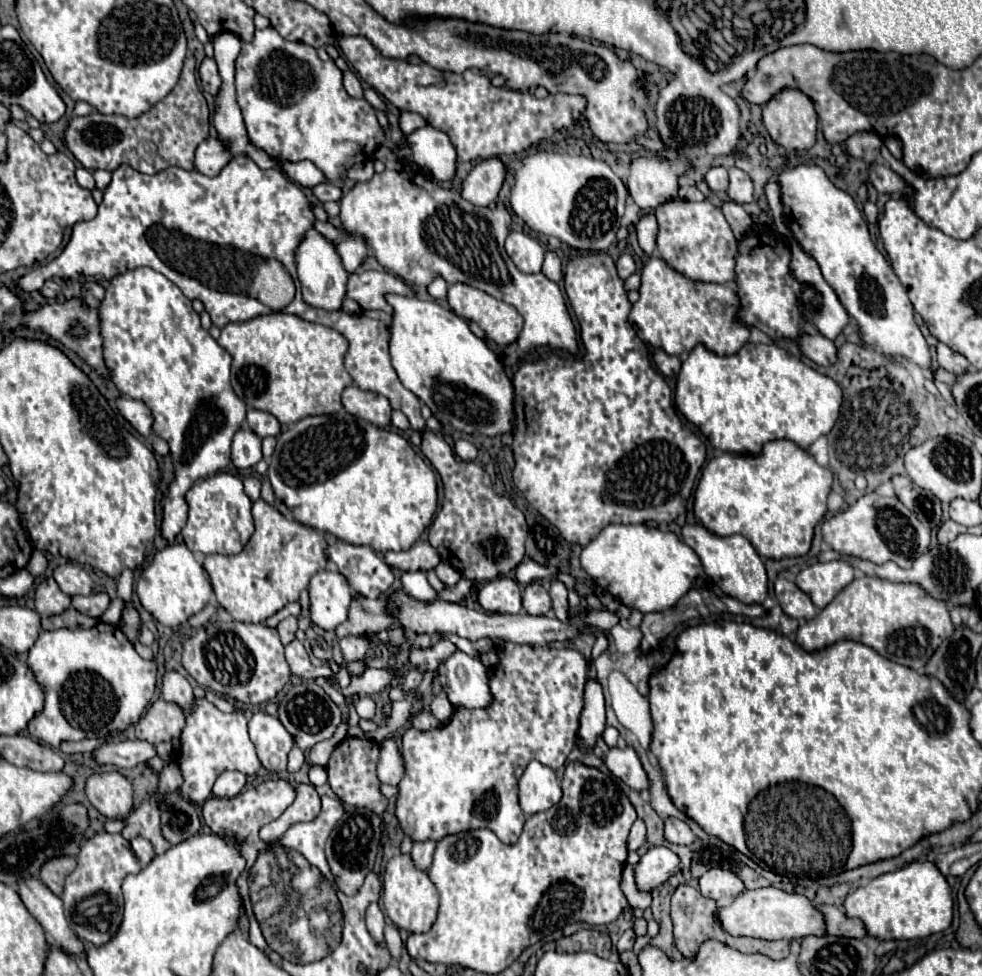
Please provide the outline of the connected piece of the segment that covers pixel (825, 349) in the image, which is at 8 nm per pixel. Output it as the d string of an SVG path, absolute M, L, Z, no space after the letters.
M816 333L816 335L800 335L798 345L800 345L802 353L804 353L810 361L814 361L816 365L830 367L830 365L834 365L836 359L838 359L838 355L836 355L838 349L836 349L836 345L834 345L830 339L822 337L820 333Z

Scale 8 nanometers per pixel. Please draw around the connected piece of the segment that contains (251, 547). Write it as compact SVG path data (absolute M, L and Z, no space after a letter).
M262 497L252 503L256 531L250 543L238 555L206 555L204 569L210 575L218 603L234 621L262 623L284 605L298 601L300 591L308 587L310 577L328 563L328 537L302 523L286 519L276 507Z

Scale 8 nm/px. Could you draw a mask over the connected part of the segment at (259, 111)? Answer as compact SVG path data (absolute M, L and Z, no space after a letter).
M272 27L254 31L254 39L242 43L240 55L236 57L236 95L248 137L256 147L264 149L276 161L310 159L324 173L326 181L346 179L352 165L372 159L374 151L386 141L386 135L378 125L376 111L366 99L354 99L346 93L342 85L342 71L334 65L334 61L322 61L314 47L286 41Z

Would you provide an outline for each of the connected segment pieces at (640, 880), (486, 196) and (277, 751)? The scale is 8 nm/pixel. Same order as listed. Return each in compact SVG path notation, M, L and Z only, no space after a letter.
M666 847L648 849L634 865L634 879L638 891L654 891L660 883L682 871L678 855Z
M498 159L480 161L464 179L462 197L478 207L488 207L496 201L502 185L506 181L506 165Z
M256 711L248 721L248 733L252 743L256 745L262 765L274 773L284 771L288 753L294 747L294 739L284 729L280 719L268 715L266 711Z

